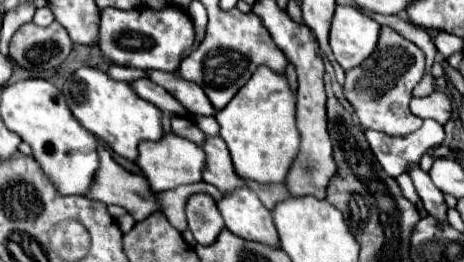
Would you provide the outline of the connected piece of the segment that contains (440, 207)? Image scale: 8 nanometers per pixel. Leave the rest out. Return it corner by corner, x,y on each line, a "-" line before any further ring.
421,167
411,169
409,175
413,177
413,183
417,187
417,193
423,201
423,207
427,209
427,213
431,217
435,217
441,223
447,223
447,205
445,205
445,197
443,193
433,185
431,177
427,173
421,171

